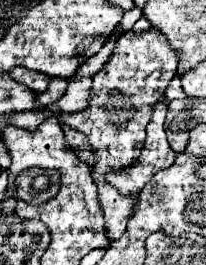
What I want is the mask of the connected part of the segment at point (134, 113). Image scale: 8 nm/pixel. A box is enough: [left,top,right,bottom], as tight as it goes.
[59,26,177,238]

